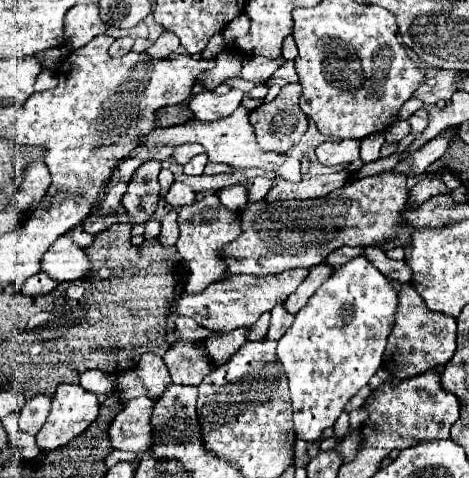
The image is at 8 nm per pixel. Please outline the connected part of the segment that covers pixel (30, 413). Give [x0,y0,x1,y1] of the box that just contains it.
[19,394,51,434]

